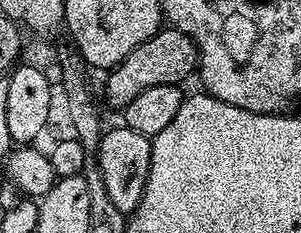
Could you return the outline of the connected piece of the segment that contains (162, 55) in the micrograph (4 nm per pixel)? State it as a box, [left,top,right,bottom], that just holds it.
[105,26,198,109]

